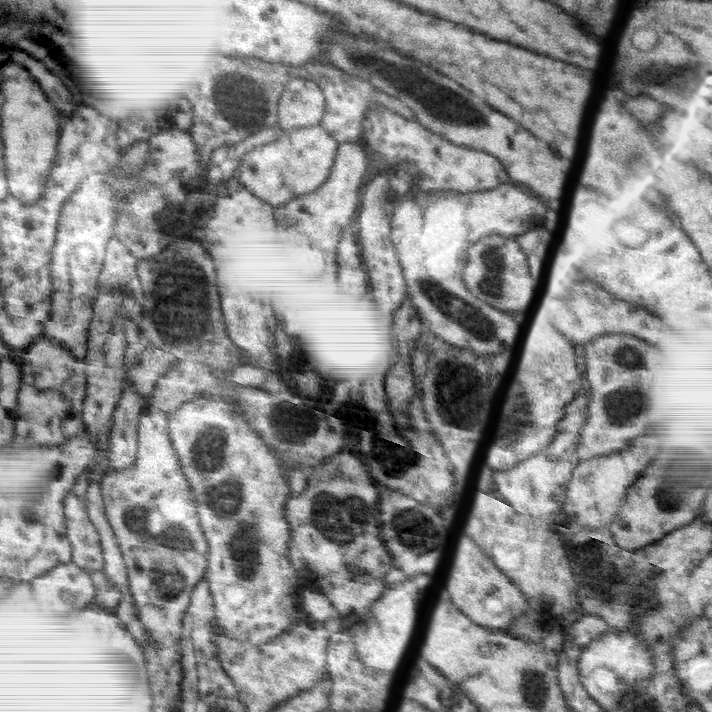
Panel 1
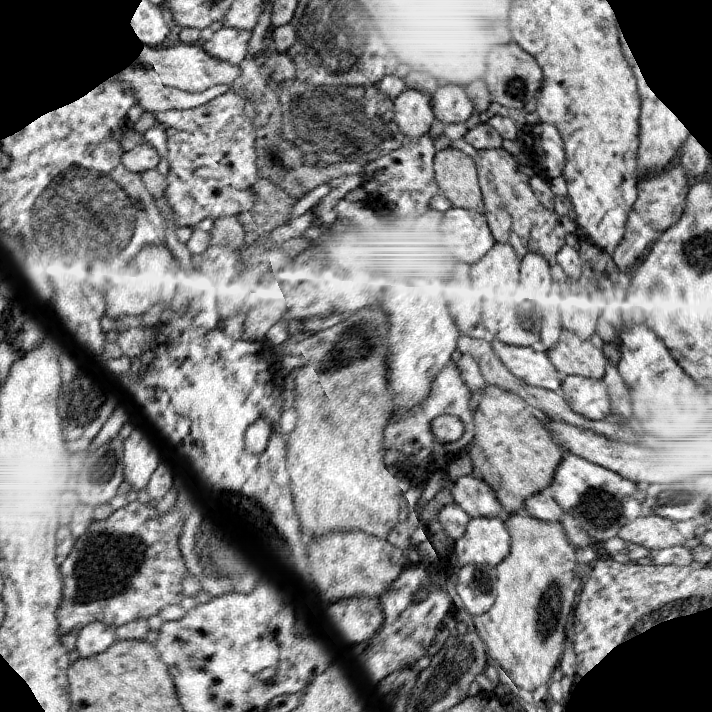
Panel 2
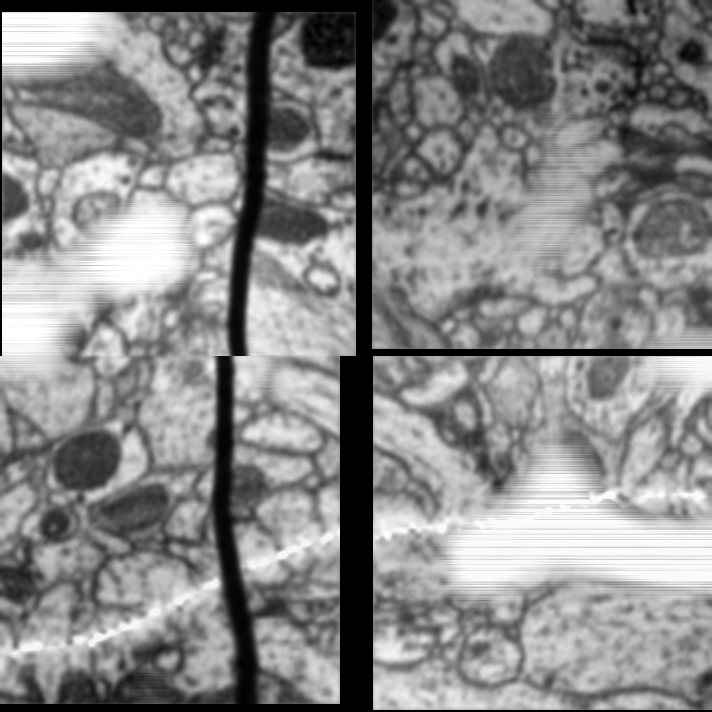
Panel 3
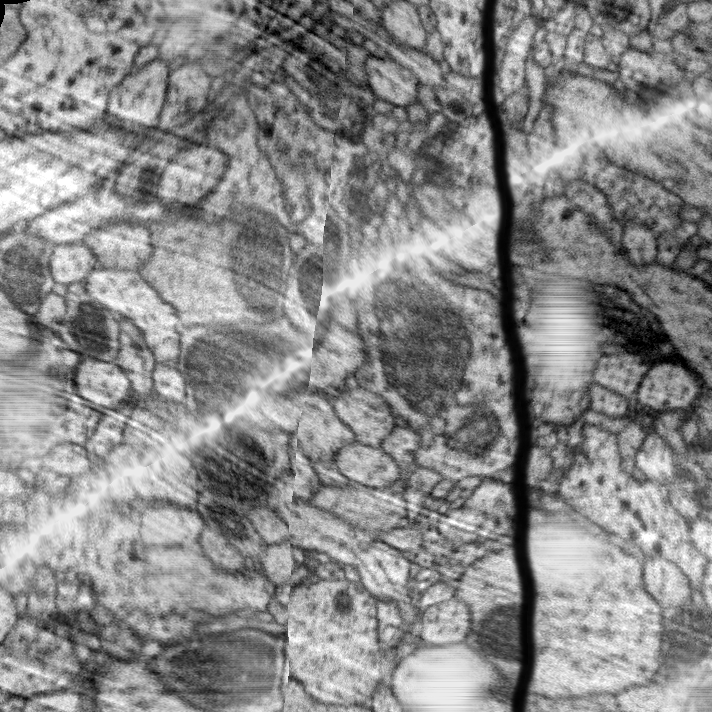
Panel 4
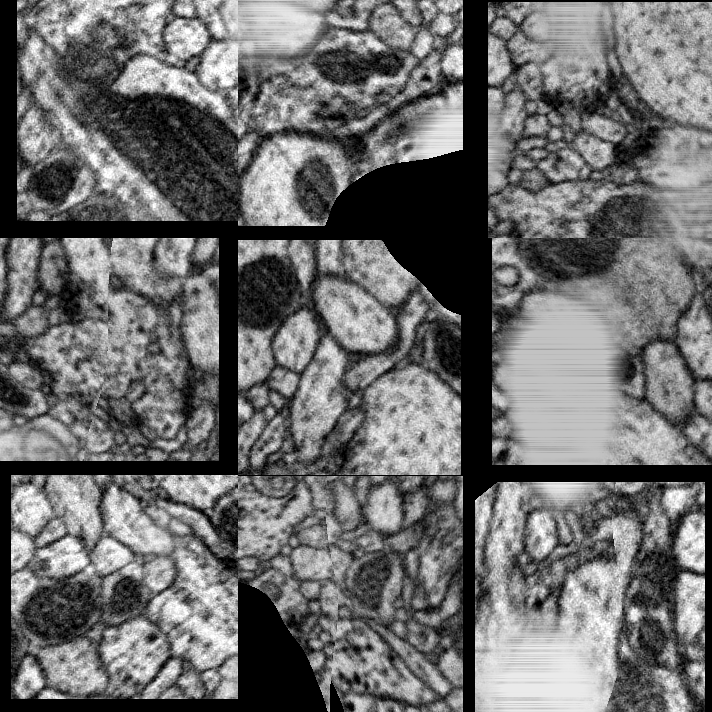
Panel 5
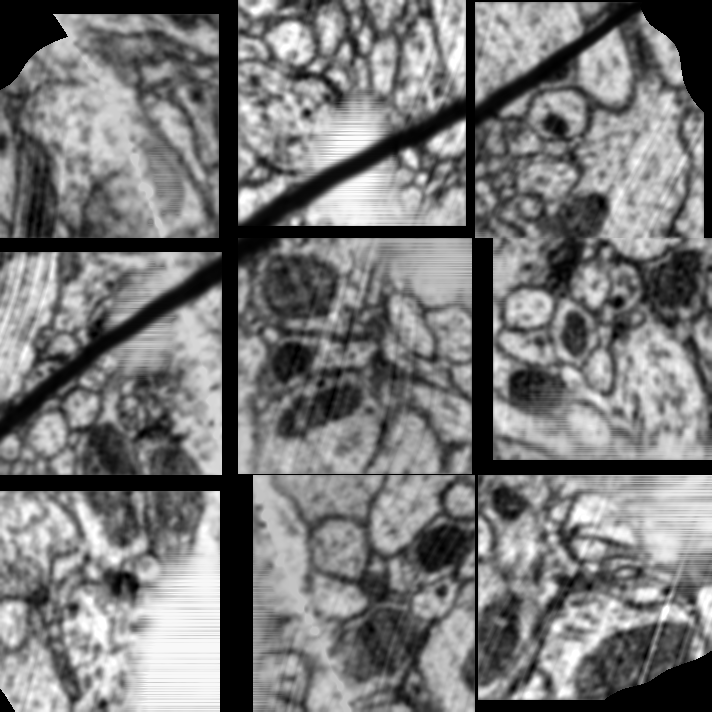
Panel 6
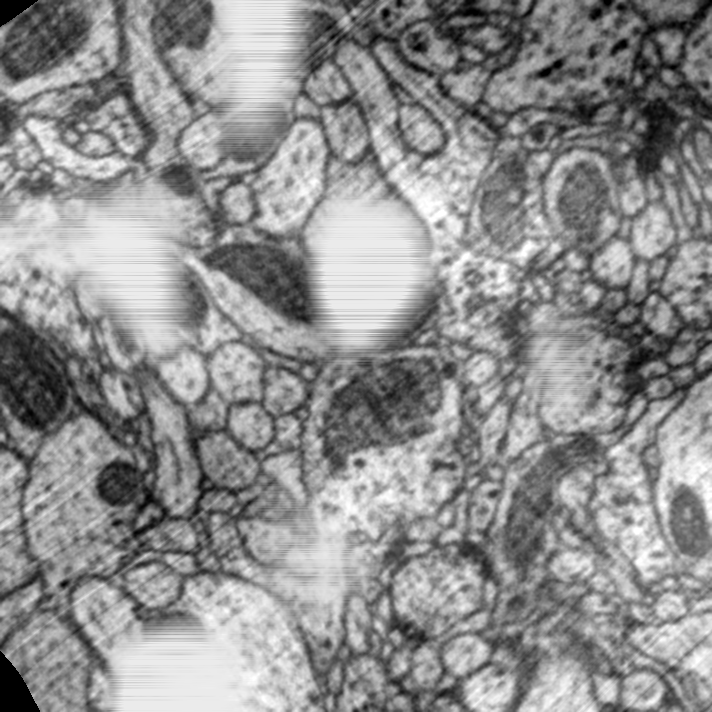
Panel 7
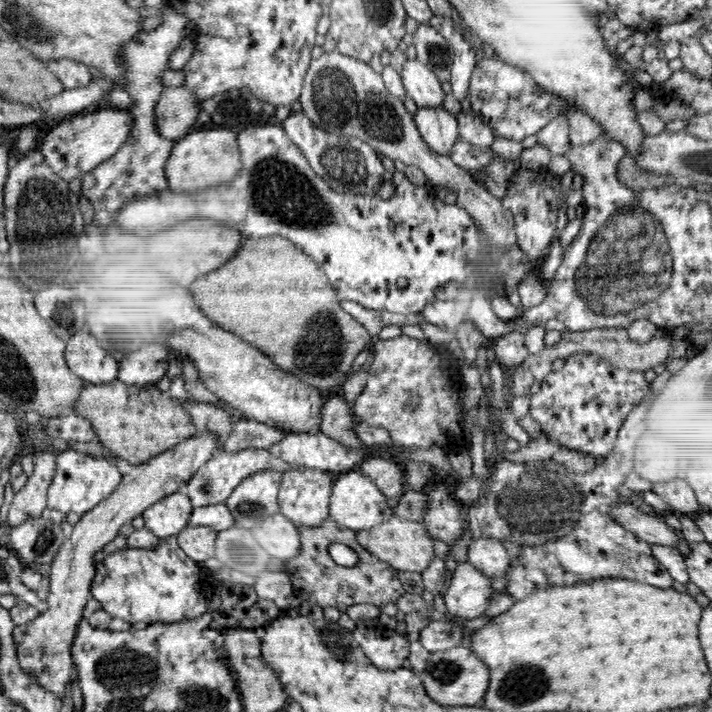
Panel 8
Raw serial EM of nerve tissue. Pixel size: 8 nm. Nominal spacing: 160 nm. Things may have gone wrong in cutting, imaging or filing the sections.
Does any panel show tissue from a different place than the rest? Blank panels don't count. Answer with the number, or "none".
1

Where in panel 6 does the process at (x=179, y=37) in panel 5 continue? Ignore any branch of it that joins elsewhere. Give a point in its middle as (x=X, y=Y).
(x=404, y=313)

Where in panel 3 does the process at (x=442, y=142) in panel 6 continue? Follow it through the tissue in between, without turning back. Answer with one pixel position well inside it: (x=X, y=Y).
(x=507, y=608)

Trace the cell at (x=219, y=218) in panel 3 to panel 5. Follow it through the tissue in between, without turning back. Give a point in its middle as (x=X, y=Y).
(x=710, y=397)

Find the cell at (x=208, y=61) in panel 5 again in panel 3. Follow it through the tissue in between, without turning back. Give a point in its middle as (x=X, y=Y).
(x=287, y=514)

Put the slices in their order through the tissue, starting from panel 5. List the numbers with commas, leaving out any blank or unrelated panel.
5, 4, 7, 6, 8, 2, 3

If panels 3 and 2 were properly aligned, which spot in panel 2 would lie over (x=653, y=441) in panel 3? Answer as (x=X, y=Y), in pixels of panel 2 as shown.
(x=201, y=63)

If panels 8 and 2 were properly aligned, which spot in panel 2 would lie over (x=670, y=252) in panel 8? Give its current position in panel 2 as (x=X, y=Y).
(x=49, y=193)

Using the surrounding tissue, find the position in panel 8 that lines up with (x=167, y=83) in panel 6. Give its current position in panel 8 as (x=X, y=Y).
(x=664, y=338)

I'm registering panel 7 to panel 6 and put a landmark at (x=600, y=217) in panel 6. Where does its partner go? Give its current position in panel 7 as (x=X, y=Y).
(x=103, y=494)

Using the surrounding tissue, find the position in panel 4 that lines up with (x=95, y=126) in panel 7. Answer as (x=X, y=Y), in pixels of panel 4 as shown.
(x=41, y=449)

